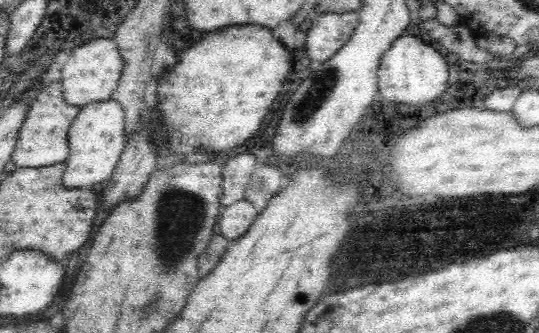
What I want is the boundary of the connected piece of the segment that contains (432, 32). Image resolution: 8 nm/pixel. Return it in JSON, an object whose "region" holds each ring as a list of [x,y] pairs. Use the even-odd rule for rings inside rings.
{"region":[[[413,16],[409,30],[425,36],[427,40],[437,41],[450,52],[460,55],[461,59],[466,62],[484,66],[493,57],[493,54],[476,45],[475,35],[465,24],[442,25],[436,19],[426,21]]]}

